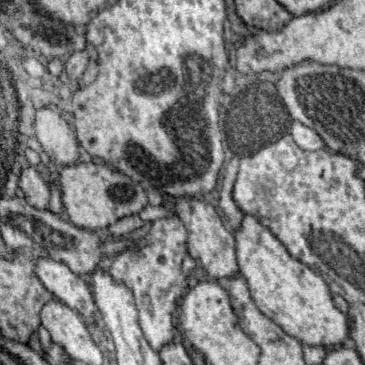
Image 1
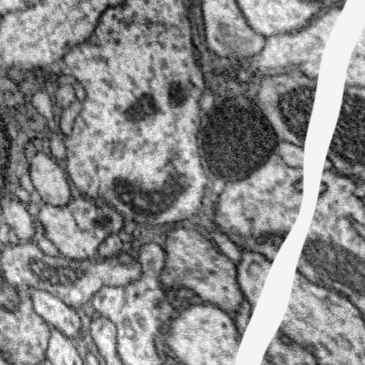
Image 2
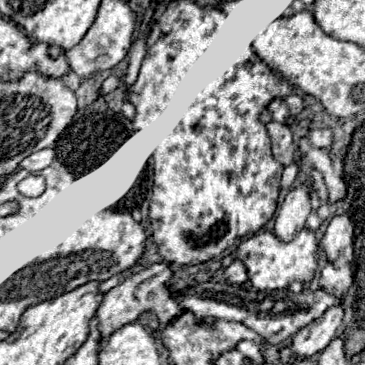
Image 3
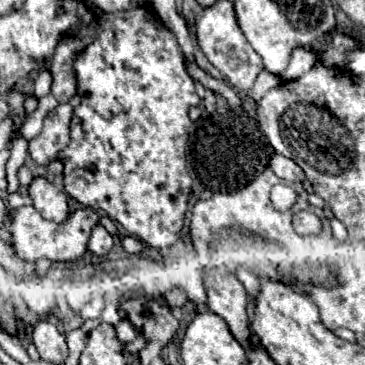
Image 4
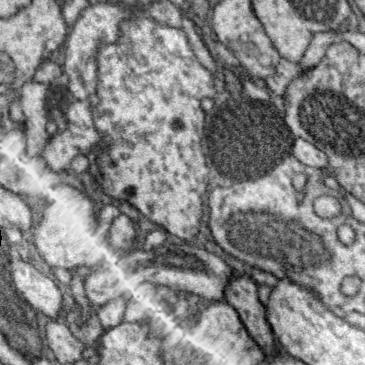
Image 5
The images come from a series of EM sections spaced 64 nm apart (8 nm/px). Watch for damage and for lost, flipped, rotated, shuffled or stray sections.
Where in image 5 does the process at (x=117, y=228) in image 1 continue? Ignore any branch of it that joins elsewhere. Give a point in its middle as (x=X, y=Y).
(x=122, y=232)

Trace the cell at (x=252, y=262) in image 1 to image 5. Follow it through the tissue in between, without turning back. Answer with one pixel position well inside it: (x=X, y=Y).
(x=301, y=322)

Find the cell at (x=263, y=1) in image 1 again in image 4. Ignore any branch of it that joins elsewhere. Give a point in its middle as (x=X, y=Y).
(x=223, y=43)

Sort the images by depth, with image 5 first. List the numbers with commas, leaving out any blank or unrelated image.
5, 4, 3, 2, 1

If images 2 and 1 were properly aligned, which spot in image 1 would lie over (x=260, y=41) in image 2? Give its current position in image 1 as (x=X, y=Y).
(x=285, y=23)

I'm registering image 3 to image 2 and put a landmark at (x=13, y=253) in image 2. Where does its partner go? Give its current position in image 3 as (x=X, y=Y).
(x=340, y=283)

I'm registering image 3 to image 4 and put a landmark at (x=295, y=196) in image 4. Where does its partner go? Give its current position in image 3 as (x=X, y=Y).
(x=22, y=184)

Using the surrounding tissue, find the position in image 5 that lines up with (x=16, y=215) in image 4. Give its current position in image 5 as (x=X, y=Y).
(x=47, y=221)

